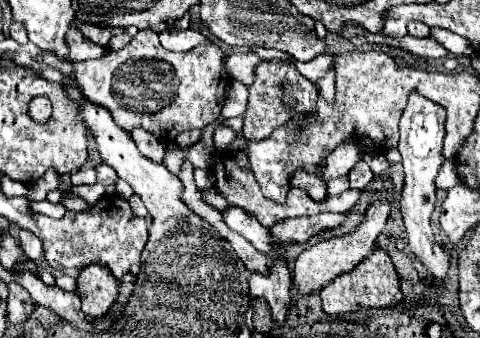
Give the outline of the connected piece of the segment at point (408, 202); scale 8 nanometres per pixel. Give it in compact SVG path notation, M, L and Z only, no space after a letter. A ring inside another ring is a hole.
M412 94L400 118L400 142L398 142L398 152L402 154L402 164L406 174L404 190L400 194L400 208L406 226L406 242L412 254L426 266L426 272L434 284L442 284L446 280L446 272L450 266L450 254L446 254L442 246L436 242L430 226L430 214L434 210L434 198L436 198L434 178L438 176L438 170L444 164L444 156L442 156L444 120L446 120L444 108L432 104L430 100L424 100L422 96Z

